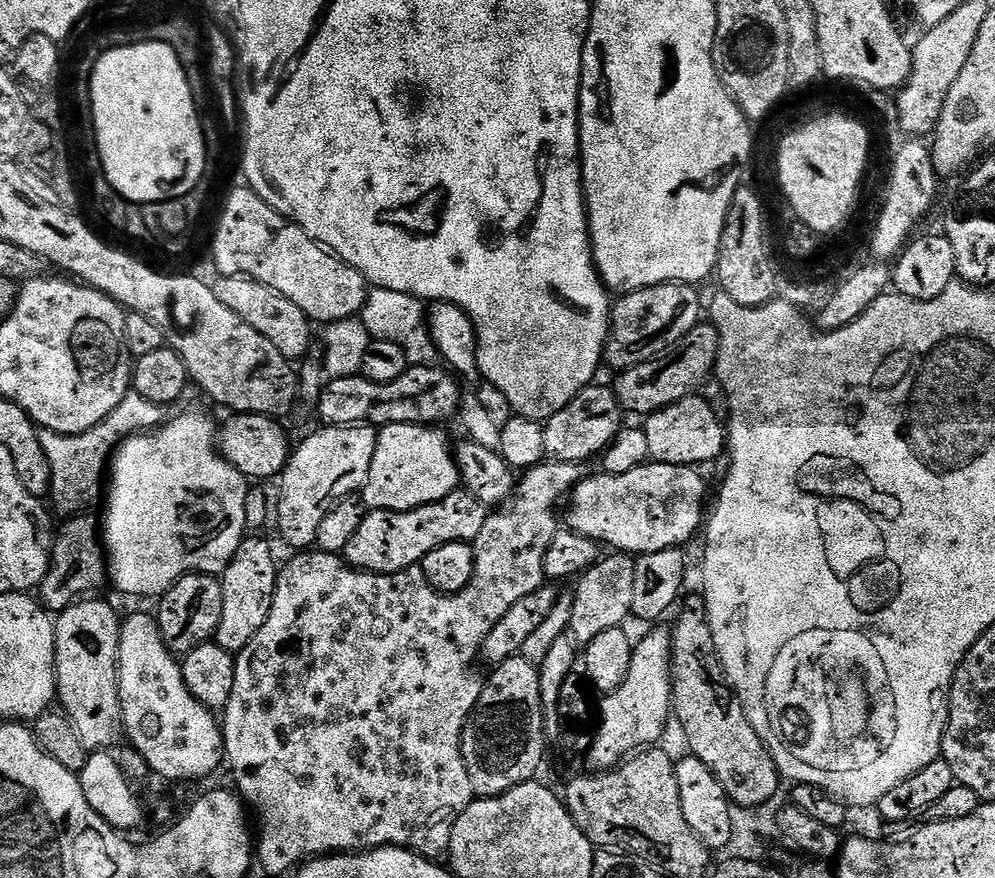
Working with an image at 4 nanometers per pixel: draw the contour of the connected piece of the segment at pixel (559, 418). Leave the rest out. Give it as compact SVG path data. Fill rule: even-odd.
M600 383L589 384L569 404L562 406L558 414L543 421L548 460L584 464L591 456L599 457L621 428L625 427L626 413L618 402L615 387L608 385L607 388Z

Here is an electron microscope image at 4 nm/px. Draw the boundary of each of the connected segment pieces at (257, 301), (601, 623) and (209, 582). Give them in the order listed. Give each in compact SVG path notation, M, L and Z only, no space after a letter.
M220 276L217 281L212 284L212 289L214 294L218 294L218 302L222 302L222 306L230 306L230 310L234 310L238 318L250 322L254 330L270 338L270 342L278 346L278 350L288 361L300 362L308 355L308 348L314 343L314 324L306 314L302 314L302 310L298 310L298 306L294 306L294 302L290 302L290 298L248 276Z
M628 554L608 555L575 581L576 588L572 592L574 610L570 610L568 632L580 646L589 644L597 634L602 634L605 630L621 627L625 623L624 619L632 616L635 559Z
M189 572L182 576L168 592L159 597L160 612L155 613L165 646L177 657L187 656L190 650L209 643L218 630L222 618L222 586L215 575Z

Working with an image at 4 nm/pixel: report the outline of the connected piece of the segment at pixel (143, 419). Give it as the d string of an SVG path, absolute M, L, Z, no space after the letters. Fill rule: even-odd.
M130 390L122 402L118 402L118 410L110 414L98 426L86 430L82 434L63 436L45 428L39 429L42 450L46 450L46 458L50 458L50 504L65 517L71 518L83 513L96 499L101 499L100 483L105 483L106 469L109 467L113 452L127 436L134 436L141 430L151 430L163 425L165 409L154 402L146 402L142 394Z

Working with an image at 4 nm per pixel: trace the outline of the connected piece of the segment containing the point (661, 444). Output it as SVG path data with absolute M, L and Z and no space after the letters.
M693 394L666 406L657 412L651 412L643 421L642 427L646 434L646 443L650 446L649 457L658 464L673 464L674 466L701 466L708 464L711 460L716 460L726 452L726 424L718 413L712 409L712 404L708 400L703 400L703 395Z

